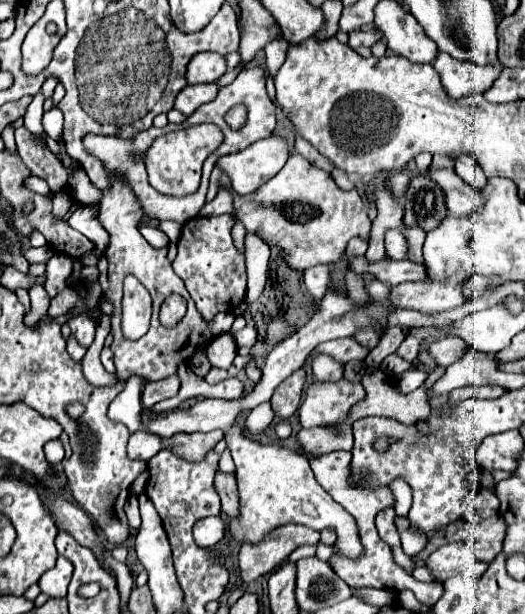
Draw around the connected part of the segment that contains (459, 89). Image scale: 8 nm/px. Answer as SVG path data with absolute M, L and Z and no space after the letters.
M446 52L438 54L434 68L442 76L442 86L452 98L484 94L502 72L502 66L474 66L472 62L456 60Z

